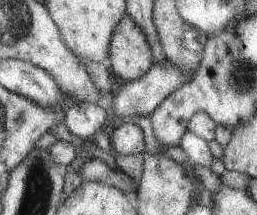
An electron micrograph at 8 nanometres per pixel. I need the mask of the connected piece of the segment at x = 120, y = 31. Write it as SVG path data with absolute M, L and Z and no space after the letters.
M126 16L115 28L110 43L111 69L121 82L142 78L152 68L152 55L141 30Z

